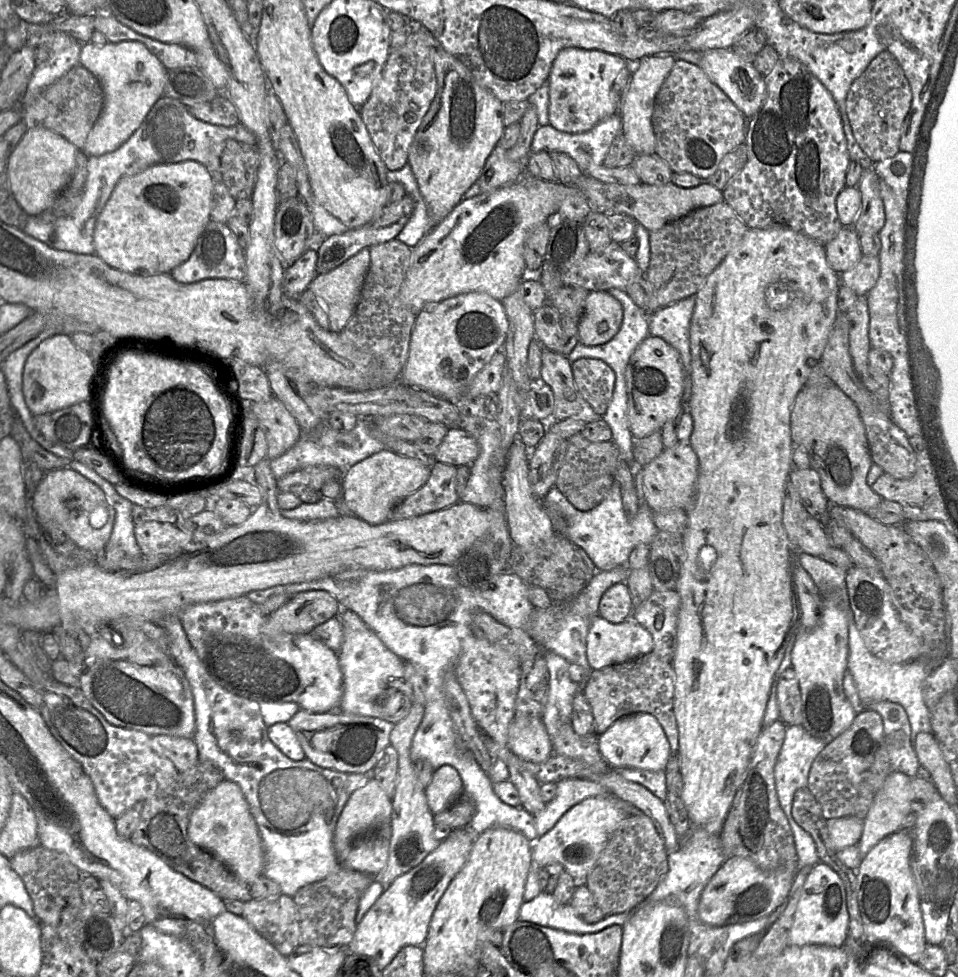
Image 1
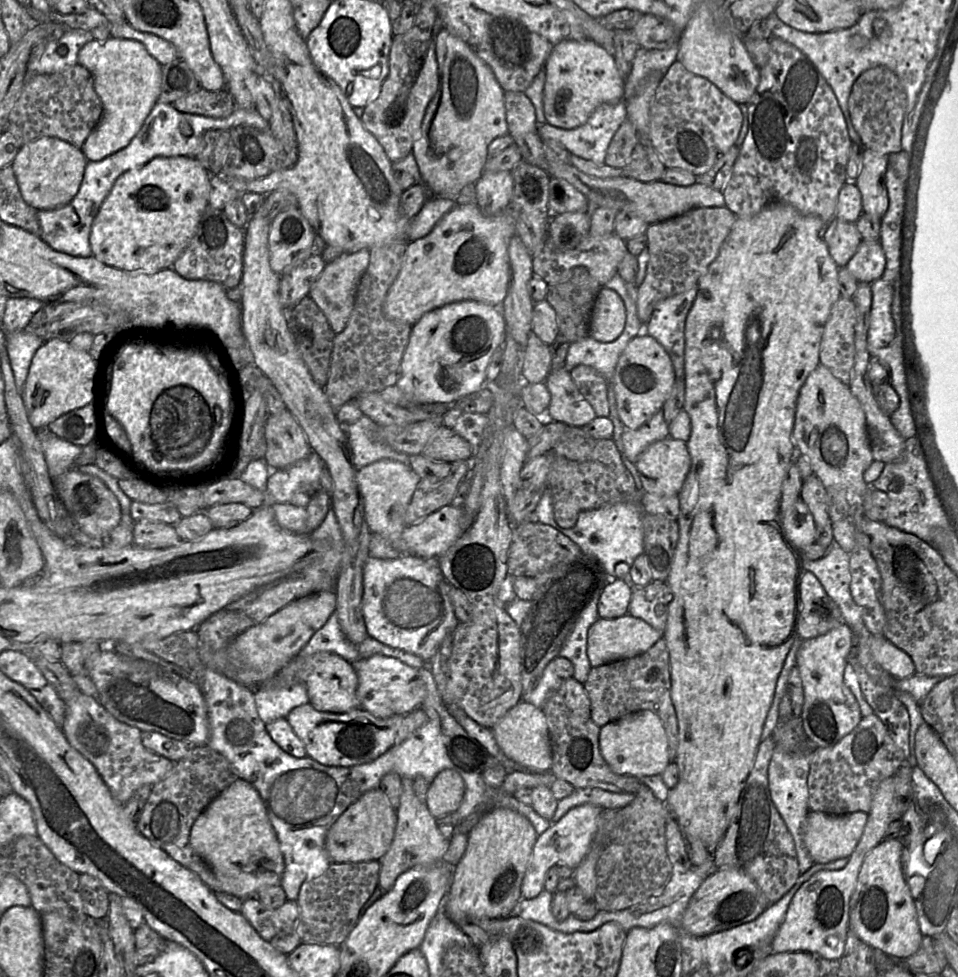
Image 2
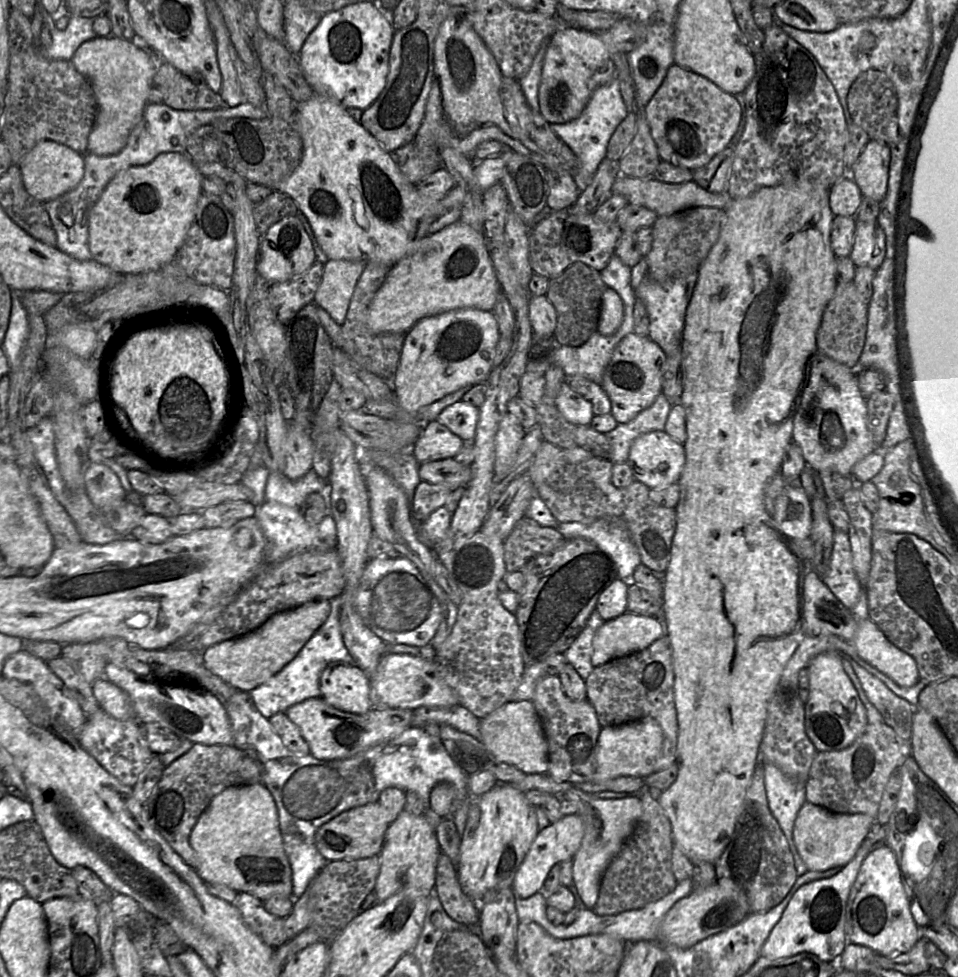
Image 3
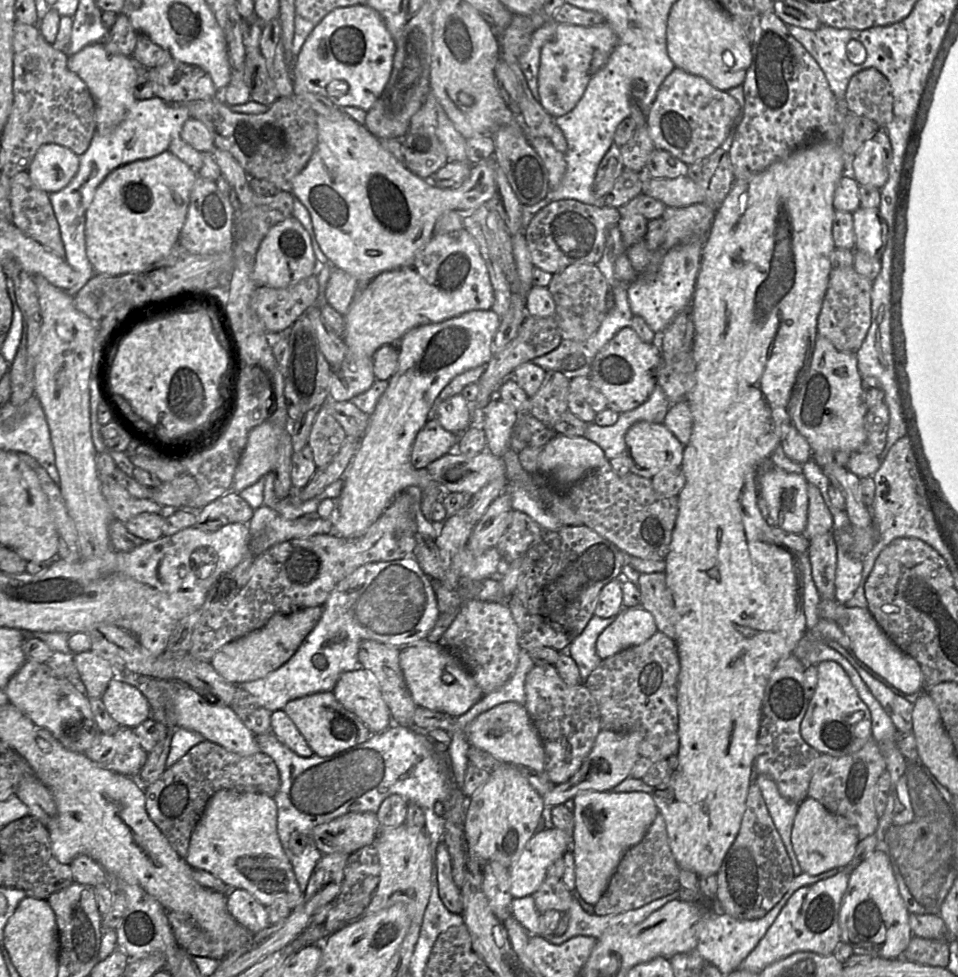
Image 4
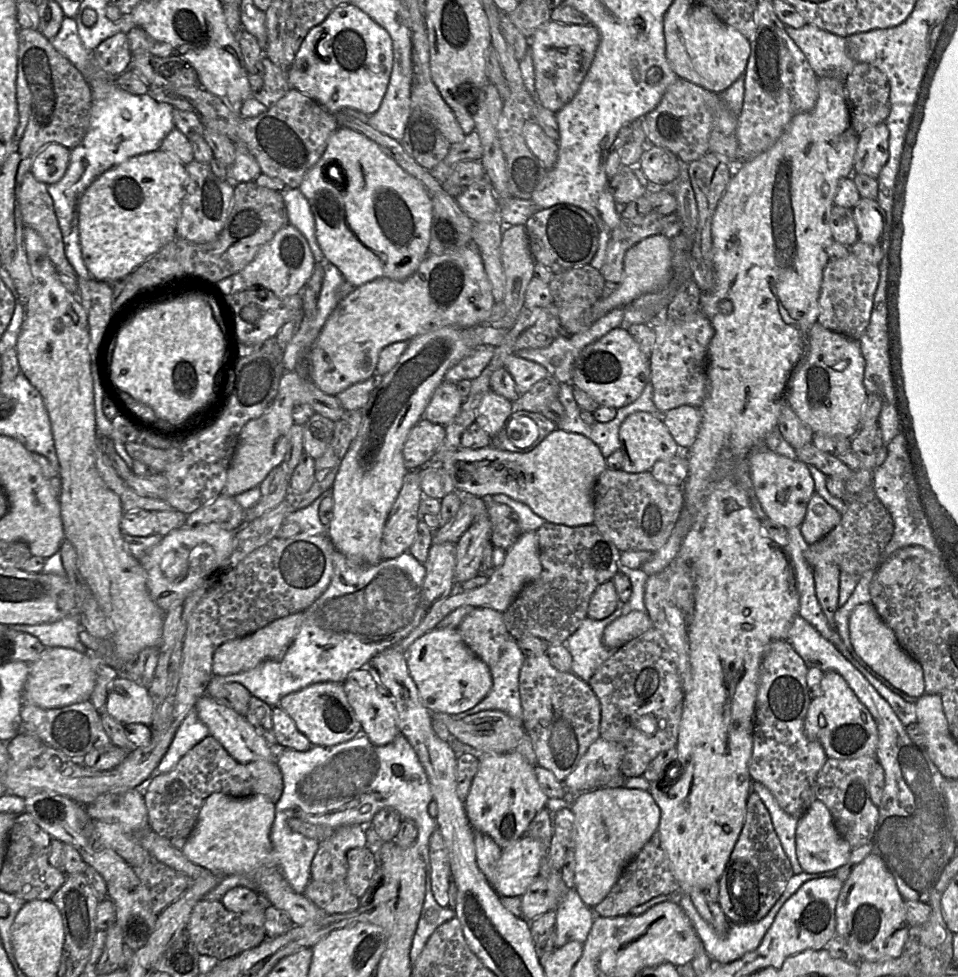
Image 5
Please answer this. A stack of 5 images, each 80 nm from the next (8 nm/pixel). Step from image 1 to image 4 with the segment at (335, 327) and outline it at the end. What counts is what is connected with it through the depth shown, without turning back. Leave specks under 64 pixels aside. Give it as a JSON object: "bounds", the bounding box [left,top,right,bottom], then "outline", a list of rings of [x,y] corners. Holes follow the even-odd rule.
{"bounds":[325,267,358,316],"outline":[[[332,267],[325,299],[335,311],[344,316],[357,296],[358,281],[345,271]]]}

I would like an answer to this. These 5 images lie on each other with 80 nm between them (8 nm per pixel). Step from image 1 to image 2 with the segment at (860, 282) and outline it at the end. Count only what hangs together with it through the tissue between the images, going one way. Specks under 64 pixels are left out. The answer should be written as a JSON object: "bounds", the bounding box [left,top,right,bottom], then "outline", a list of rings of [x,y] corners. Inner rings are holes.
{"bounds":[845,241,885,284],"outline":[[[862,241],[855,254],[845,266],[857,282],[871,284],[885,270],[885,254],[880,242]]]}

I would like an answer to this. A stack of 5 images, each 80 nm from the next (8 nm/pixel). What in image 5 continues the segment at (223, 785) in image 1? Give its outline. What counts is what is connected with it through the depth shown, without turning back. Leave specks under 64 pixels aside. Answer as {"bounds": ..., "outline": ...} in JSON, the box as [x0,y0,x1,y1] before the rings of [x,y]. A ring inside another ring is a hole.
{"bounds":[182,792,325,926],"outline":[[[220,792],[211,794],[202,806],[182,852],[189,861],[222,877],[253,875],[258,883],[257,891],[266,896],[271,906],[285,911],[295,926],[302,926],[325,914],[306,896],[295,892],[274,864],[270,832],[275,805],[262,795],[236,798]]]}

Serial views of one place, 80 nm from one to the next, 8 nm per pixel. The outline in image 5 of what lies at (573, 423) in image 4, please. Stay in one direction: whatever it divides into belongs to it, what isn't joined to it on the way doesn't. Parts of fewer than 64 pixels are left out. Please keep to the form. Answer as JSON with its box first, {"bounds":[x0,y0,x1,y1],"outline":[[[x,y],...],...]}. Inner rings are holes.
{"bounds":[512,374,565,424],"outline":[[[549,374],[512,402],[512,408],[513,411],[541,413],[558,424],[565,416],[565,409],[560,402],[560,382]]]}

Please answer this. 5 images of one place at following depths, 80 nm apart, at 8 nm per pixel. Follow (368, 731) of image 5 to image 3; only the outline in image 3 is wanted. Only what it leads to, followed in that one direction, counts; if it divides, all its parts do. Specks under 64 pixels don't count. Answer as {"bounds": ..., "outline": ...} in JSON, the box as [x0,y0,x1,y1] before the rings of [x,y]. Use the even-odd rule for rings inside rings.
{"bounds":[319,662,373,714],"outline":[[[331,662],[322,671],[319,679],[320,697],[332,707],[349,713],[364,714],[373,709],[370,699],[369,675],[357,664]]]}

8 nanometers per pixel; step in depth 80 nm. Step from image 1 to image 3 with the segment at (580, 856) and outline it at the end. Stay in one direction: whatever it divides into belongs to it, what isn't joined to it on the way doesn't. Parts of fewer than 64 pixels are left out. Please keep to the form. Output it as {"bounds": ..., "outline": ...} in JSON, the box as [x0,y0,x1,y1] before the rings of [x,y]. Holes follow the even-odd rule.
{"bounds":[512,814,584,899],"outline":[[[577,814],[565,815],[557,822],[539,831],[530,849],[518,868],[512,890],[516,898],[526,899],[543,890],[551,868],[558,863],[574,858],[584,836],[584,824]]]}

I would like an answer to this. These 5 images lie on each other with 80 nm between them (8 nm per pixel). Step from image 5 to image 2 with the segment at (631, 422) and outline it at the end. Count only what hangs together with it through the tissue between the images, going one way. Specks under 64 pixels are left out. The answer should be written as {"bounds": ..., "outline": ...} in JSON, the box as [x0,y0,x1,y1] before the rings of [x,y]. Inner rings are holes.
{"bounds":[635,436,691,495],"outline":[[[668,436],[649,445],[635,466],[643,493],[679,495],[691,468],[691,457],[685,442]]]}

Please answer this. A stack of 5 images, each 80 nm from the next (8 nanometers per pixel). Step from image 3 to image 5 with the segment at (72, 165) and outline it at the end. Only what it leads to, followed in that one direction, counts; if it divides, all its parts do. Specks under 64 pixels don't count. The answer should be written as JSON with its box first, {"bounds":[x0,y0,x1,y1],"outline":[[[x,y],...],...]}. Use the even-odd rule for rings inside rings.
{"bounds":[30,143,70,185],"outline":[[[49,143],[37,154],[30,172],[46,185],[58,182],[70,161],[70,150],[58,143]]]}

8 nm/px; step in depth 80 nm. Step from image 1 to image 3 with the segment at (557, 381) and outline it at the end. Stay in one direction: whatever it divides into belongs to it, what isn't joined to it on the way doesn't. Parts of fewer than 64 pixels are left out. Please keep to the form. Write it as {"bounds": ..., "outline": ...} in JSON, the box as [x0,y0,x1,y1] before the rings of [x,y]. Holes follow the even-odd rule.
{"bounds":[556,381,595,425],"outline":[[[567,381],[561,386],[556,406],[561,414],[574,424],[590,425],[595,416],[592,404],[574,391]]]}

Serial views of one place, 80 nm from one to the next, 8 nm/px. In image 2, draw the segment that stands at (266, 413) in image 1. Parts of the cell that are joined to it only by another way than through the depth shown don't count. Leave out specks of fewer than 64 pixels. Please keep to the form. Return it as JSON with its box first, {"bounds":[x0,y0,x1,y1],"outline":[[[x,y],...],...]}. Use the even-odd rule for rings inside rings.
{"bounds":[264,409,312,469],"outline":[[[287,409],[268,415],[264,435],[264,460],[271,469],[287,468],[312,451],[302,428]]]}

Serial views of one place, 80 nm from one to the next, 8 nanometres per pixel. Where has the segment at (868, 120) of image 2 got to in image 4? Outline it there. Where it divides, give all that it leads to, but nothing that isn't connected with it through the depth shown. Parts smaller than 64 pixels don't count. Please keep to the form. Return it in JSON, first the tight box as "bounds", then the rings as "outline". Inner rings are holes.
{"bounds":[845,68,894,128],"outline":[[[875,68],[859,71],[850,79],[845,97],[848,109],[886,128],[894,117],[892,87]]]}

